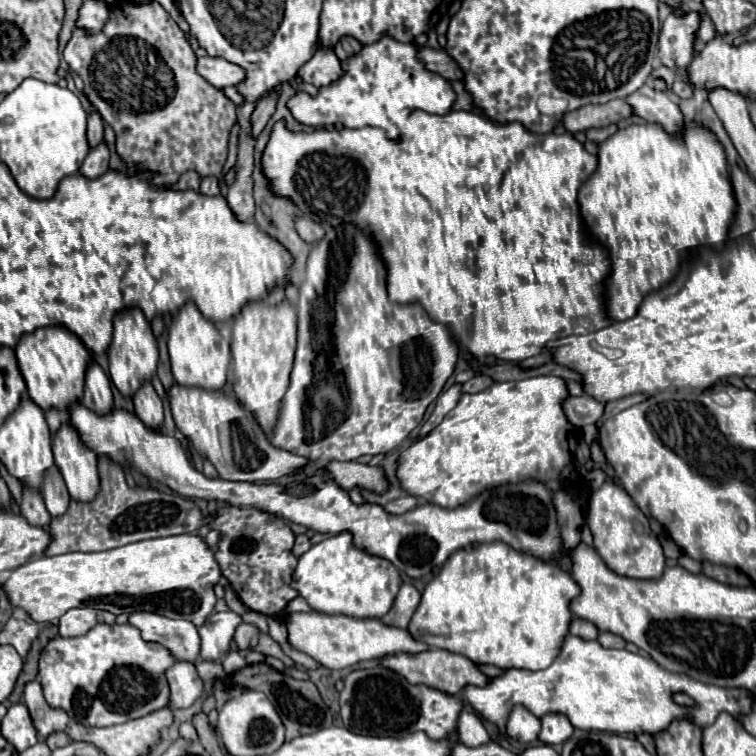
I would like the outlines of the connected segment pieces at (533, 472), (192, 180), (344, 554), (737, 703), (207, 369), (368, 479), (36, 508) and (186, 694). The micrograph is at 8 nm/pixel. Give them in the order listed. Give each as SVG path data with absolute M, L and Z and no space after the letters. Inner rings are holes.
M536 376L518 382L494 382L490 388L476 394L462 394L456 408L428 432L416 440L408 450L398 456L396 476L400 488L410 496L422 498L442 508L456 508L476 498L492 486L522 480L558 480L566 464L574 460L578 446L578 428L572 426L562 410L562 400L568 396L566 382L556 376Z
M190 170L190 172L182 174L180 180L176 184L172 184L170 188L172 190L198 190L198 186L200 186L200 176L194 170Z
M342 532L310 546L310 550L298 558L292 588L298 590L316 612L352 618L382 618L394 604L400 588L400 574L392 562L356 548L352 536Z
M574 634L564 638L560 654L546 670L532 672L524 668L508 668L504 674L490 678L484 686L464 686L460 698L464 698L482 718L500 728L510 716L510 706L524 706L538 718L550 712L560 712L568 716L574 728L614 734L656 734L666 730L672 718L682 716L692 716L698 726L708 726L720 712L734 716L752 708L752 694L744 688L708 686L686 674L672 674L652 658L628 650L602 648L598 640L584 640ZM680 690L696 700L694 708L676 706L676 702L672 702L672 692Z
M186 302L180 312L174 316L168 334L168 352L174 380L180 386L196 386L204 390L222 390L228 378L230 368L230 346L228 340L220 334L218 326L204 318L194 302Z
M332 462L328 466L328 474L344 490L360 486L372 492L384 492L388 488L388 482L384 480L384 472L380 466L366 466L360 462Z
M24 488L22 492L22 502L20 502L20 512L24 514L24 518L28 518L28 522L32 522L32 526L48 526L50 522L50 514L44 506L44 500L40 496L38 490L34 488Z
M176 662L168 674L168 684L172 690L172 706L170 708L188 708L194 704L196 698L200 698L204 690L204 682L196 672L194 662Z

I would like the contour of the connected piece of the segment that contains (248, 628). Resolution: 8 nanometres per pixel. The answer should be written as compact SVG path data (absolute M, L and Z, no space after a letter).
M242 622L242 624L236 628L234 640L236 640L236 644L238 644L240 650L250 650L250 648L256 648L258 636L260 636L260 630L258 630L254 624Z

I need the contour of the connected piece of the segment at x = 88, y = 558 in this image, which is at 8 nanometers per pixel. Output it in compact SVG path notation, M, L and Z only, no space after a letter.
M180 534L168 538L142 540L104 552L68 552L60 556L44 556L12 570L10 578L2 584L2 588L6 590L10 604L24 608L34 622L58 620L70 608L92 606L98 610L108 610L112 614L130 614L132 610L148 610L164 614L166 618L184 618L200 628L214 610L216 596L212 588L218 580L220 566L214 558L214 550L210 550L204 538L200 538L198 534Z

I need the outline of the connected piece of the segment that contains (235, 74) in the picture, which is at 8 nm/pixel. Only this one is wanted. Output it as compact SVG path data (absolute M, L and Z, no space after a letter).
M212 56L198 58L196 70L198 70L198 74L202 74L216 88L238 86L246 78L246 70L242 66L232 64L224 58L212 58Z

